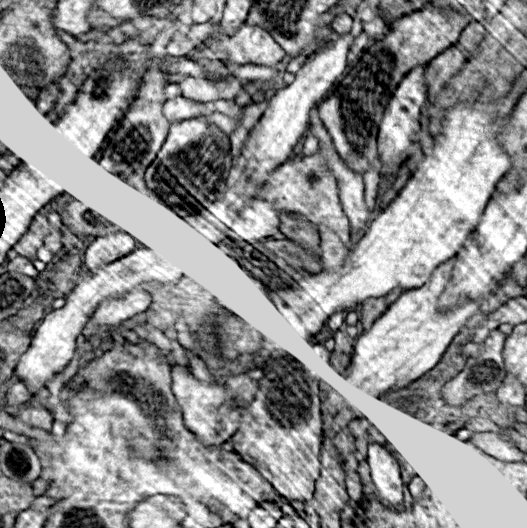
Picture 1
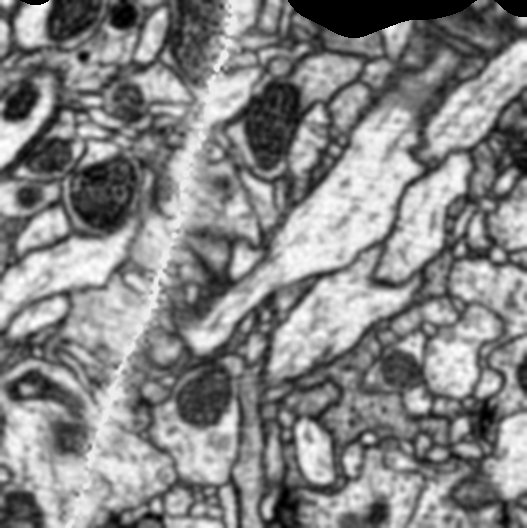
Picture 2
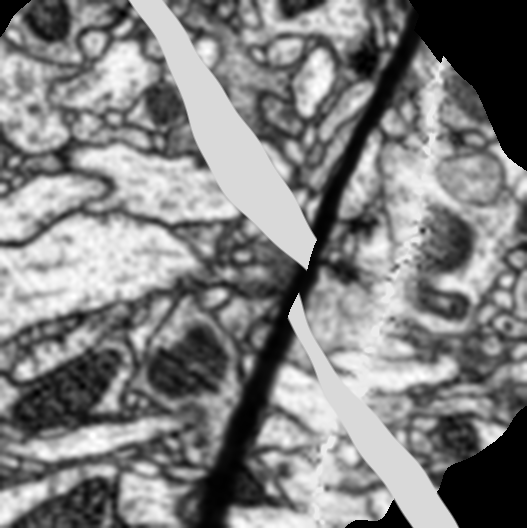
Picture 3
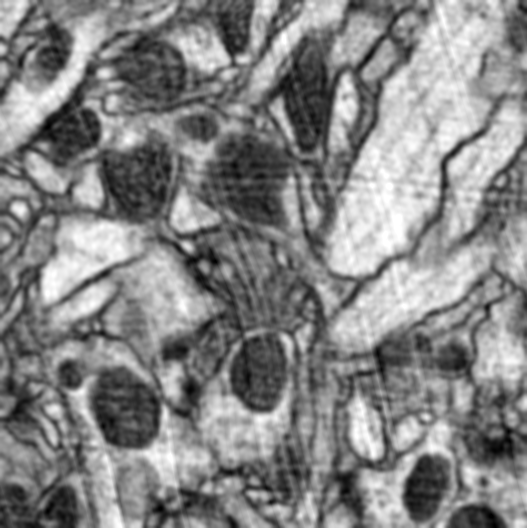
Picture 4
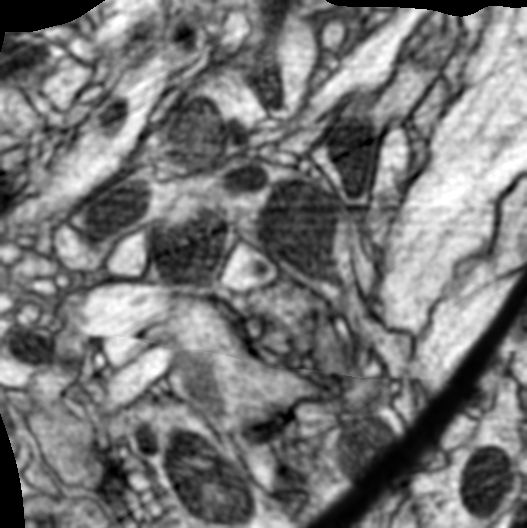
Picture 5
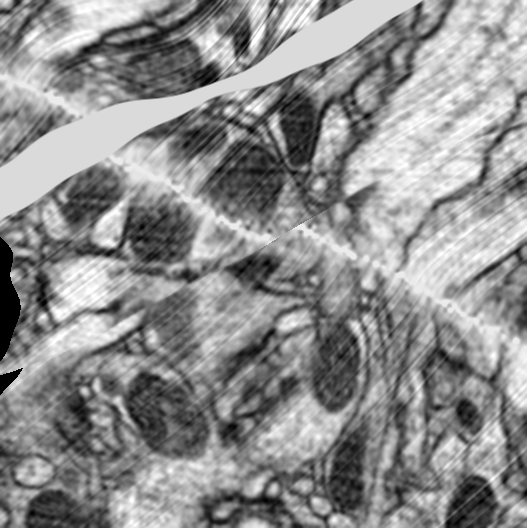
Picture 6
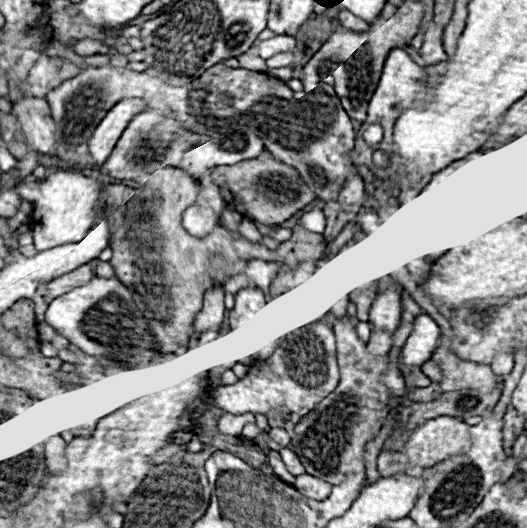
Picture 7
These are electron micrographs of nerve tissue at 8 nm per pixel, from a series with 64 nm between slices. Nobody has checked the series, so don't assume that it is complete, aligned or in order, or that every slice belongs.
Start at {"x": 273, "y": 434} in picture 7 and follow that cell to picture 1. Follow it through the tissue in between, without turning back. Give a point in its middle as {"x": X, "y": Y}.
{"x": 264, "y": 518}

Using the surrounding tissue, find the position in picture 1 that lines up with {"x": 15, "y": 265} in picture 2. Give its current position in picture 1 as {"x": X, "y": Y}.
{"x": 88, "y": 272}

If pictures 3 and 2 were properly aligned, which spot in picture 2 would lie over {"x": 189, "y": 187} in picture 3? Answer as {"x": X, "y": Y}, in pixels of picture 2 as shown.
{"x": 329, "y": 320}

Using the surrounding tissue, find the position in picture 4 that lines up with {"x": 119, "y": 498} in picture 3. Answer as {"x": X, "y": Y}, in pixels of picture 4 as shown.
{"x": 218, "y": 43}

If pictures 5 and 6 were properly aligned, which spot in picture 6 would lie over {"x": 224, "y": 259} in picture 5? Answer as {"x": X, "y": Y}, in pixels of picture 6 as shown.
{"x": 193, "y": 229}

